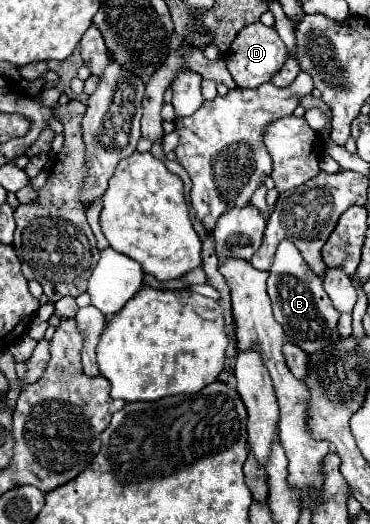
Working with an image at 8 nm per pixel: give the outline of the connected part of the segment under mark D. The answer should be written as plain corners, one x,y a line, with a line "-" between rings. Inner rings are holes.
252,22
240,30
240,36
232,42
230,50
226,52
226,68
236,80
240,88
258,88
264,82
270,82
270,78
284,66
288,58
288,50
284,42
280,40
278,32
272,26
264,26
262,22

